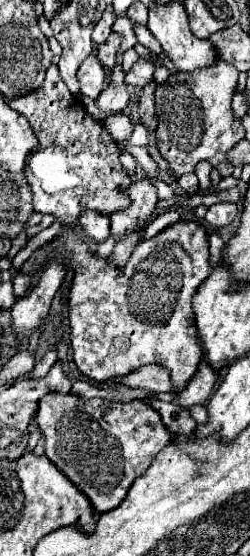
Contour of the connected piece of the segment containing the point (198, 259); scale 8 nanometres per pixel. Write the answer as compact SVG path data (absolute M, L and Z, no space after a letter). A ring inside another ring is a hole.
M178 221L158 233L152 239L142 239L136 249L130 255L130 261L124 269L118 269L108 263L108 259L100 259L94 253L88 251L88 245L78 241L76 237L68 237L66 243L60 239L54 243L54 247L42 247L38 249L32 259L28 259L22 267L22 273L34 275L44 267L44 263L56 255L66 253L66 249L72 253L72 265L74 265L74 281L70 289L70 343L74 351L74 363L76 367L90 379L104 383L108 379L128 375L134 369L140 369L144 365L162 365L170 371L170 379L174 381L174 391L180 393L188 381L198 371L198 363L202 361L202 347L198 345L196 337L196 325L194 325L194 311L192 311L192 297L202 285L202 281L210 275L210 263L208 263L208 235L198 223L190 221Z

